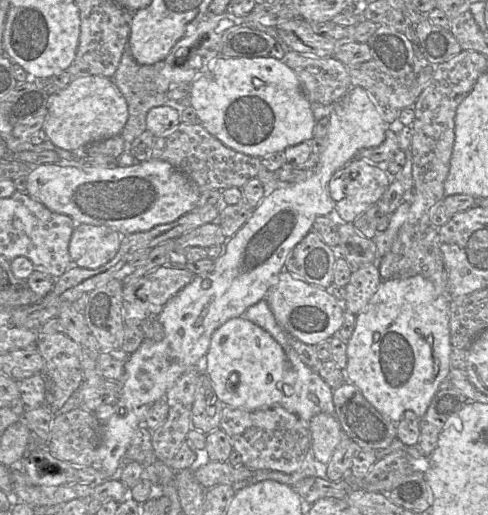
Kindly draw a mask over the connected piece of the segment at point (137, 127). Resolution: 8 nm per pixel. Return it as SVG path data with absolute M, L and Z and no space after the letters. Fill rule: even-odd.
M128 45L124 49L113 82L127 103L128 119L121 133L124 140L123 152L131 153L133 141L146 130L146 117L150 109L168 103L166 93L156 89L157 68L153 65L140 65L133 58Z

